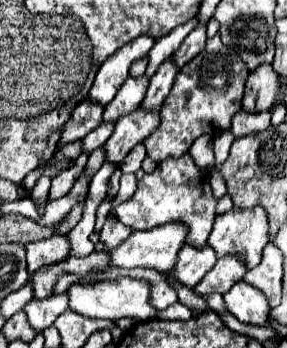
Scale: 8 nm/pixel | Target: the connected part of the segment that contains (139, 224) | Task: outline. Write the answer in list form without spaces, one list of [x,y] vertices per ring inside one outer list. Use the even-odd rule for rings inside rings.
[[[185,154],[181,158],[169,158],[159,162],[151,174],[145,174],[137,182],[137,190],[131,202],[123,202],[115,210],[115,214],[123,224],[133,230],[151,230],[165,222],[185,222],[189,226],[187,244],[201,248],[207,244],[211,226],[216,218],[216,205],[217,199],[211,192],[209,174],[203,168],[197,168],[193,164],[193,158]]]

